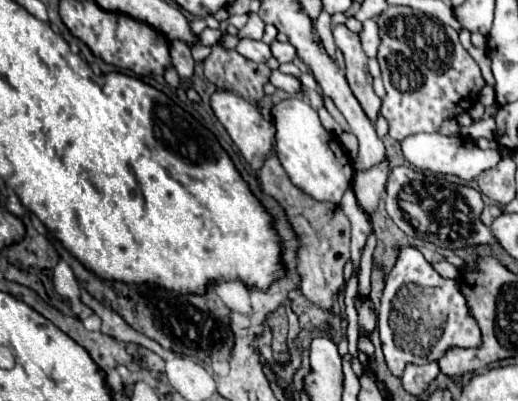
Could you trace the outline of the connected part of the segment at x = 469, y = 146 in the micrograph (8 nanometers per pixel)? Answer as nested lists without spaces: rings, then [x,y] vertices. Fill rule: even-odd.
[[[416,133],[406,137],[402,143],[402,153],[404,157],[418,167],[420,171],[432,171],[432,173],[444,173],[444,175],[456,175],[464,181],[476,179],[482,171],[494,167],[502,155],[496,149],[486,149],[482,151],[472,139],[456,135],[456,137],[446,137],[442,133]]]

